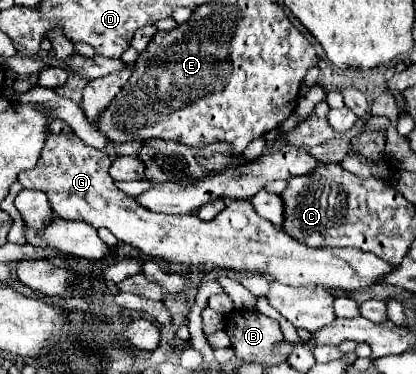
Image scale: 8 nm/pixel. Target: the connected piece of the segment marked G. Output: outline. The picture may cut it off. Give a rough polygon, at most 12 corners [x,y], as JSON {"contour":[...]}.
{"contour":[[54,135],[18,175],[58,217],[144,255],[356,293],[400,265],[308,247],[232,199],[160,215],[116,189],[112,159]]}

